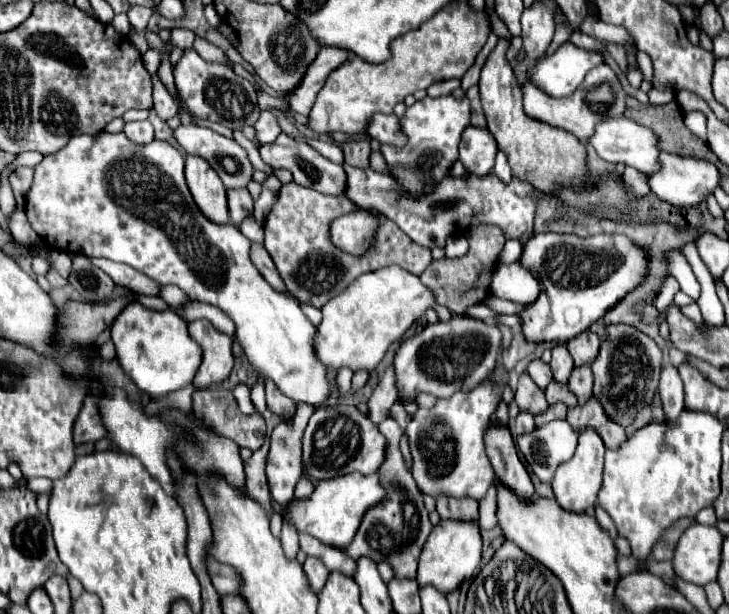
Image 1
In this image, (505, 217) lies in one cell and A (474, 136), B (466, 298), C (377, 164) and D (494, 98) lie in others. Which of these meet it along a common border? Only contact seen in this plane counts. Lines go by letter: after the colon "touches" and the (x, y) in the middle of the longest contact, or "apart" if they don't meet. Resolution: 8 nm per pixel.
A: touches (480, 177)
B: touches (489, 224)
C: touches (378, 171)
D: touches (525, 182)

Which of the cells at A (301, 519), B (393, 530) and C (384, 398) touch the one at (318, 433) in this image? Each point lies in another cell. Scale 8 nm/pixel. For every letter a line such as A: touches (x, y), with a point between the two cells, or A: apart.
A: touches (347, 473)
B: touches (386, 445)
C: touches (371, 419)

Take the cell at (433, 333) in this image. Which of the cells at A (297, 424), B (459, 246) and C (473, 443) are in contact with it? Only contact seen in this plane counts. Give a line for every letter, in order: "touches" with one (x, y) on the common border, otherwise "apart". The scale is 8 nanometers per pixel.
A: apart
B: apart
C: touches (463, 390)

